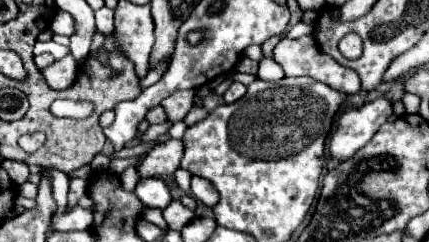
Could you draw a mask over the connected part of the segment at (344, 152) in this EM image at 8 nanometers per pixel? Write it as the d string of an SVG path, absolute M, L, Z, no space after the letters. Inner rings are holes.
M385 97L369 101L359 109L345 109L337 117L337 123L329 135L329 155L337 161L353 157L391 113L393 105Z

